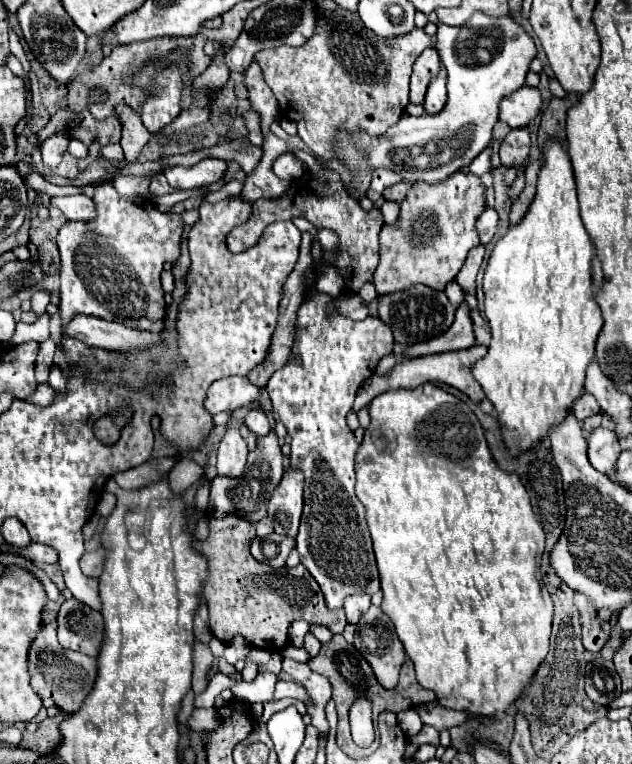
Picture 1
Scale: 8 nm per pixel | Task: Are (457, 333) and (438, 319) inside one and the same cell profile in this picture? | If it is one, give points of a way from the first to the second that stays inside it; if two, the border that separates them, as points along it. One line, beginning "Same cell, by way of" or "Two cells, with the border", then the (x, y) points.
Two cells, with the border (408, 346), (425, 342), (440, 334), (444, 334), (454, 323), (457, 309)

